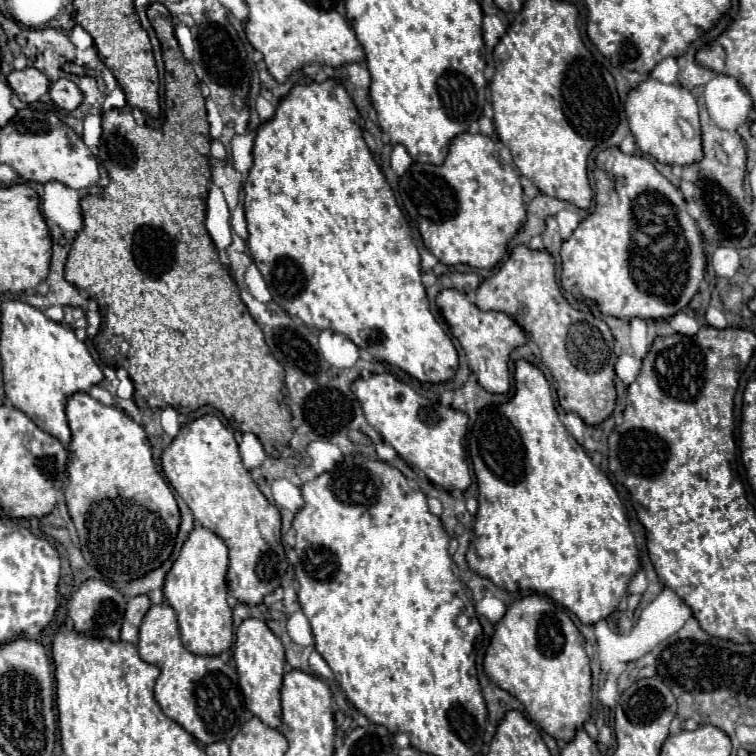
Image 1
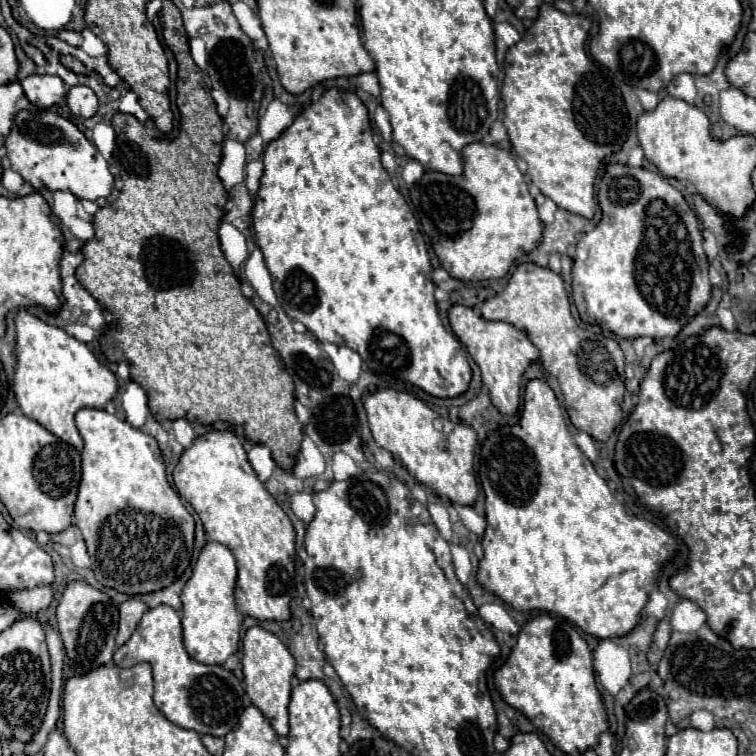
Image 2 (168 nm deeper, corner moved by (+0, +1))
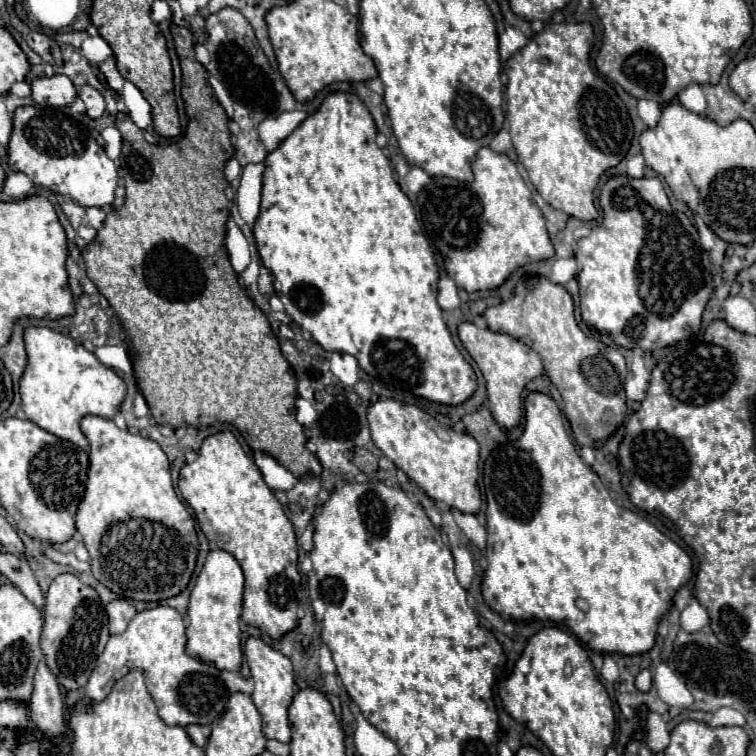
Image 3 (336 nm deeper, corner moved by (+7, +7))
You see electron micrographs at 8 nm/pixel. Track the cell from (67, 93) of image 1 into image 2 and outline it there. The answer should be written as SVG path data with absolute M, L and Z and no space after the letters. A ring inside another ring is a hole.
M84 85L70 87L70 91L66 95L66 103L68 103L68 107L74 115L80 115L84 119L96 115L96 111L98 111L96 93L90 87L84 87Z

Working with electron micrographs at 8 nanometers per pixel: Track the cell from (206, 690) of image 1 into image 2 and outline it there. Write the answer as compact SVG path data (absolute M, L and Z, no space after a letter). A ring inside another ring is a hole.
M158 605L140 619L132 637L116 649L112 665L124 667L124 661L148 661L154 673L154 703L168 721L192 729L200 735L224 737L238 725L244 711L244 683L222 665L204 665L194 661L182 643L180 613L168 605Z

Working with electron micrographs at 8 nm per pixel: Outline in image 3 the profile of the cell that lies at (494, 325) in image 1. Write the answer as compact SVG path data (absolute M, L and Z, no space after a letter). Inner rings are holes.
M465 321L457 327L457 331L459 331L459 339L461 339L463 347L469 351L469 355L473 357L473 361L477 363L477 367L481 369L481 373L485 377L487 405L491 409L491 415L505 429L517 427L521 421L523 387L533 377L539 377L543 373L543 365L541 365L539 355L523 341L519 341L507 333L495 333L489 329L481 329L477 323Z

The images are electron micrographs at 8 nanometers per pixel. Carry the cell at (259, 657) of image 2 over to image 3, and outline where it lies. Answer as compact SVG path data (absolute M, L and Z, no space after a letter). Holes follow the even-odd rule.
M249 637L245 643L245 659L251 669L251 679L253 679L253 693L251 699L255 707L261 713L263 719L263 733L267 739L277 739L281 743L291 741L289 733L289 721L287 721L287 707L295 695L295 681L293 681L293 665L291 661L275 651L271 645L267 645L261 637Z

